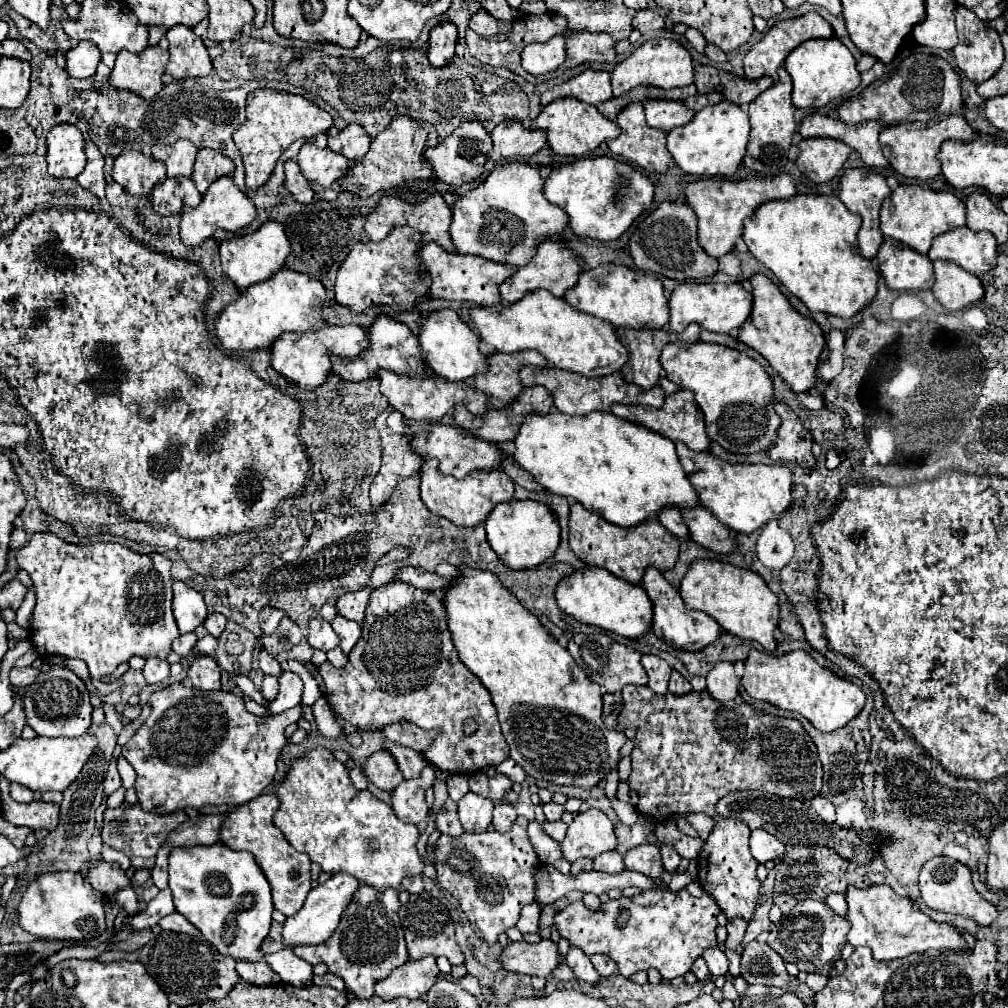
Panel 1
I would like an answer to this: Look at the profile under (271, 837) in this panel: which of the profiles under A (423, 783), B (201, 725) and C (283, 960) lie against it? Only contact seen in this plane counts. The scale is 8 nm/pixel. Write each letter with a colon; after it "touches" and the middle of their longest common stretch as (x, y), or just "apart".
A: apart
B: touches (251, 799)
C: touches (257, 864)

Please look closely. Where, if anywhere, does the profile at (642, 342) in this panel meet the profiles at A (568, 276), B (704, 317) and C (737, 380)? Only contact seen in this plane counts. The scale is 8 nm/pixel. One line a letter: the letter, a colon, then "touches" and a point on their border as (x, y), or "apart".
A: apart
B: touches (685, 328)
C: touches (665, 345)

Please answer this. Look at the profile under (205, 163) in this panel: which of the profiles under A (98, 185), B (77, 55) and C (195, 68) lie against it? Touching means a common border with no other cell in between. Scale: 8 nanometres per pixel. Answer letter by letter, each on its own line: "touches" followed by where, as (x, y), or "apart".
A: apart
B: apart
C: apart

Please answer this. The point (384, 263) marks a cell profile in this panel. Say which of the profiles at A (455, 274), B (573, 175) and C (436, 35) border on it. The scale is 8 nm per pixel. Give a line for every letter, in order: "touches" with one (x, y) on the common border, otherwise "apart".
A: touches (424, 269)
B: apart
C: apart

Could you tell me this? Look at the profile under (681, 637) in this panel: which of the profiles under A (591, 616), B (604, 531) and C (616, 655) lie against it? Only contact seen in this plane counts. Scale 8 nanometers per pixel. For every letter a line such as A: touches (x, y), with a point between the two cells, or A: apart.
A: touches (651, 604)
B: touches (645, 571)
C: apart

